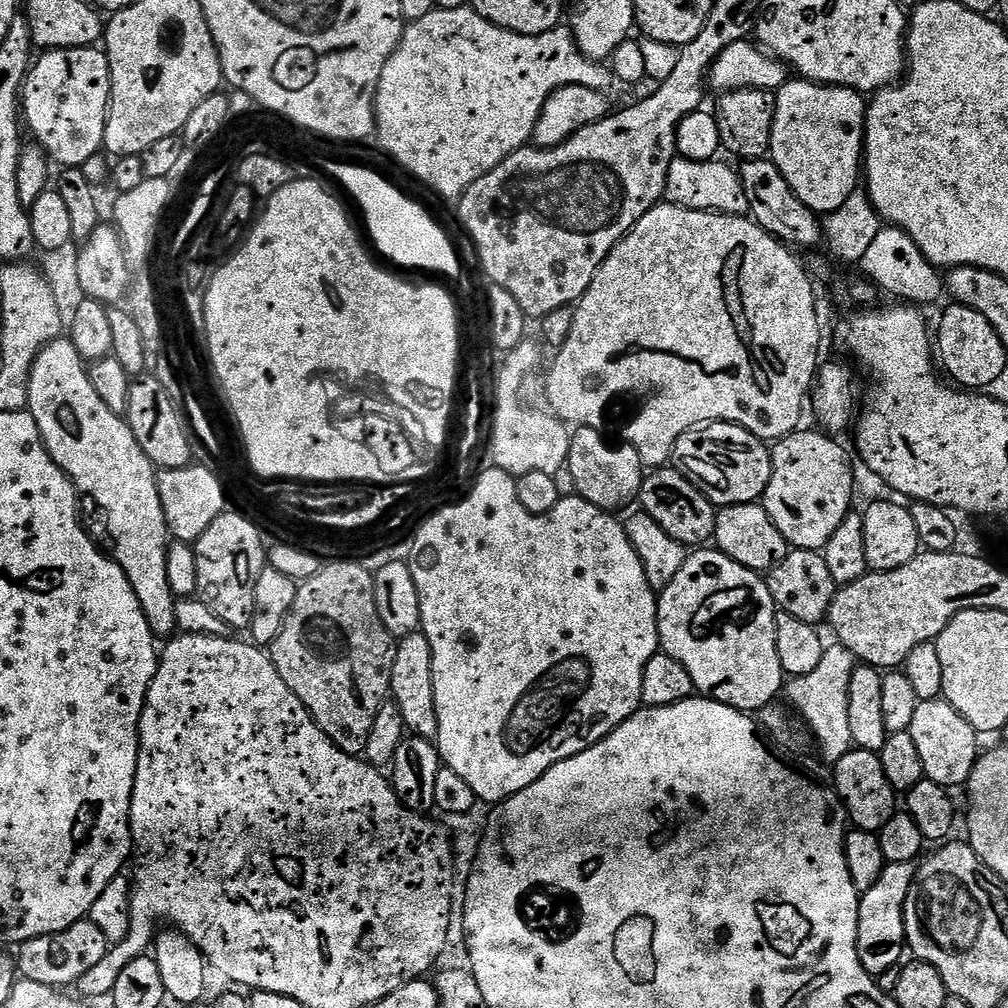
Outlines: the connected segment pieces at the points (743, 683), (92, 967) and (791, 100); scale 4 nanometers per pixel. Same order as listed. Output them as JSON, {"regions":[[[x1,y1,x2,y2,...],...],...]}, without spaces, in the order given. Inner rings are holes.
{"regions":[[[696,550,696,552,685,559,682,570,678,570,678,574,674,577,674,582,670,582,670,586,666,586,666,590,659,593,656,601,656,617,658,618,658,634,660,635,660,646,662,651,670,658,674,658,674,662,682,662,682,666,686,666,686,674,690,674,690,678,694,682,696,692,701,697,709,700,717,700,731,708,737,708,739,712,749,714,759,713,760,709,771,705,776,695,783,693,786,688,786,677,782,670,782,662,778,662,778,645,774,643,774,622,776,621,776,613,778,611,772,595,768,589,767,583,757,573,751,572,749,568,743,568,738,562,734,562,725,552,719,550,711,550,712,552,704,552,708,550]],[[85,918,61,932,30,938,19,945,17,952,20,953,14,956,16,971,23,979,60,990,63,984,77,985,84,974,97,971,101,967,99,964,109,959,110,945,106,934,102,934,92,920]],[[803,78,789,79,775,93,776,113,774,114,774,126,772,127,772,147,770,149,770,158,778,166,778,170,782,170,782,174,786,178,786,182,790,182,790,186,794,190,794,194,798,194,798,198,802,198,802,202,806,202,806,206,810,206,810,210,817,214,827,214,836,212,846,202,846,198,850,198,852,192,857,191,859,182,862,180,862,153,864,150,864,118,866,115,866,100,861,93,856,92,853,88,837,88,830,84,817,84,813,81]]]}

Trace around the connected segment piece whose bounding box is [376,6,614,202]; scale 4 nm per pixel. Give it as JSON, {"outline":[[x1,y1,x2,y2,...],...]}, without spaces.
{"outline":[[465,6,458,10,437,8,435,12,426,14,426,18,418,18,405,27,404,37,400,39,400,46,396,48,390,62,386,62,386,70,382,70,382,78,376,91,376,105,380,107,380,128,384,144,388,145,392,152,396,152,400,160,408,164,409,168,419,173,417,181,421,179,432,181,440,198,456,202,463,196,465,190,474,186,474,182,478,182,478,178,490,174,490,170,494,170,494,166,498,166,506,158,510,158,510,154,514,154,519,148,525,147,533,139,536,123,550,96,562,87,575,84,592,89,608,90,608,87,614,84,614,73,607,63,592,60,582,52,576,44,570,27,557,26,550,29,549,32,543,32,537,36,527,36,498,27,494,22,482,18,471,6]]}

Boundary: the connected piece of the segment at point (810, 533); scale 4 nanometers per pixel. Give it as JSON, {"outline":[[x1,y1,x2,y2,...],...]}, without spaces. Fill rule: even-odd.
{"outline":[[820,430,804,431,794,431,771,445,772,477,762,503,792,548,815,552,830,542,853,507,852,464,847,450,836,441,839,439]]}

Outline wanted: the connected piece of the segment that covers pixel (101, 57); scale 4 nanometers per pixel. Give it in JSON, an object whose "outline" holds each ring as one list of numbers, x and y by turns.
{"outline":[[99,47,91,48,53,48,45,51,44,56,33,63,32,69,24,79,22,89,22,120,32,131,37,145,53,161,64,168,79,168,87,165,87,160,104,148,104,131,108,121,108,104,112,100,110,82,110,62,107,52]]}

